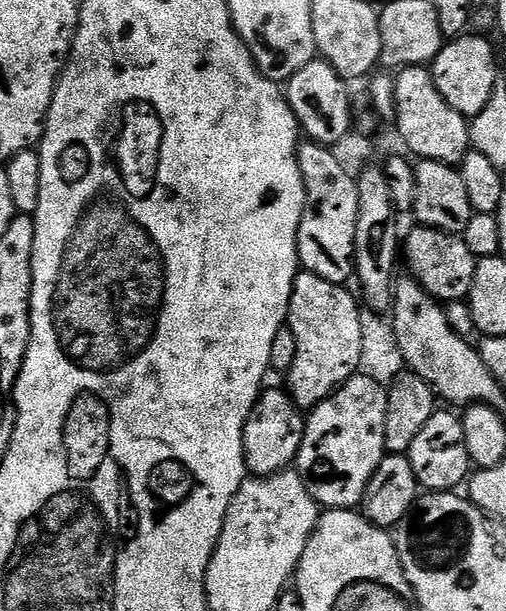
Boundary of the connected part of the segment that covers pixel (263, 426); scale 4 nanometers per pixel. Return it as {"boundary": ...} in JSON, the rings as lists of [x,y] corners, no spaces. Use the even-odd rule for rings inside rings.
{"boundary":[[[267,387],[260,392],[243,428],[243,458],[248,474],[257,477],[271,477],[294,466],[295,458],[301,451],[301,443],[305,439],[307,422],[304,410],[292,401],[290,392],[280,389]]]}

